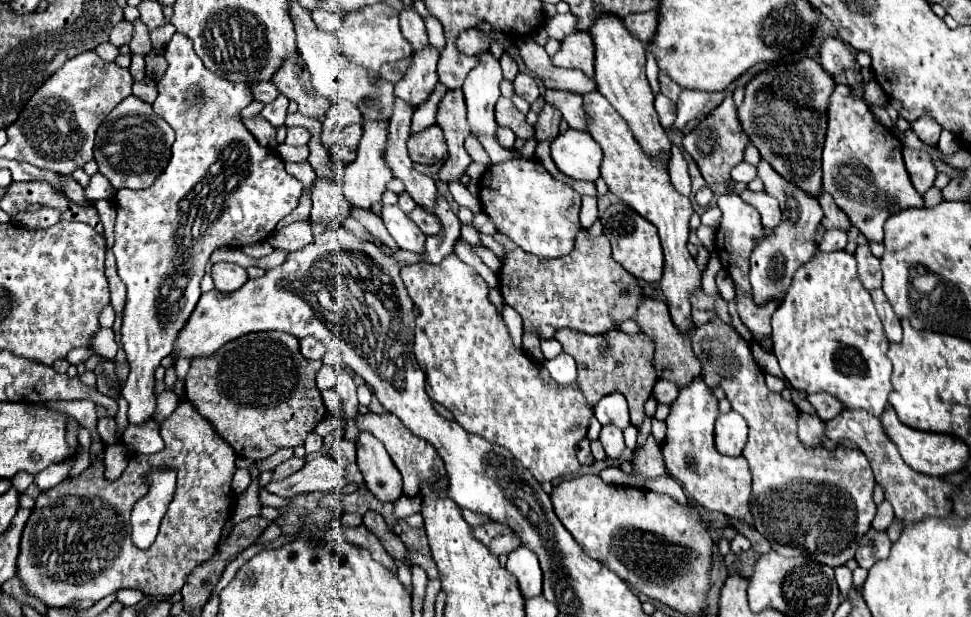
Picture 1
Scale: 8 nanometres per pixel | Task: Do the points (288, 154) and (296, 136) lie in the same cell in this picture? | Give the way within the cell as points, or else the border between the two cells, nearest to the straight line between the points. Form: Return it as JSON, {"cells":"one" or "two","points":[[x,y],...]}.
{"cells":"two","points":[[286,142],[286,144],[289,144],[292,147],[309,145]]}

